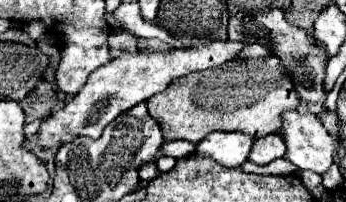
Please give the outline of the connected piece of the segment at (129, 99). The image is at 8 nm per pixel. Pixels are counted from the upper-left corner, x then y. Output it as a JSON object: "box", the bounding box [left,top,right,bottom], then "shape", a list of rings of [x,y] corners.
{"box":[37,41,243,149],"shape":[[[207,41],[197,49],[175,49],[167,53],[149,53],[139,51],[135,55],[125,53],[111,63],[95,69],[81,91],[57,113],[45,117],[37,131],[37,145],[41,149],[51,149],[55,145],[65,145],[75,137],[101,137],[103,129],[121,113],[129,111],[141,101],[147,101],[155,93],[161,93],[171,81],[185,77],[193,71],[205,71],[209,67],[217,67],[229,59],[235,59],[241,51],[243,43],[235,41]]]}

